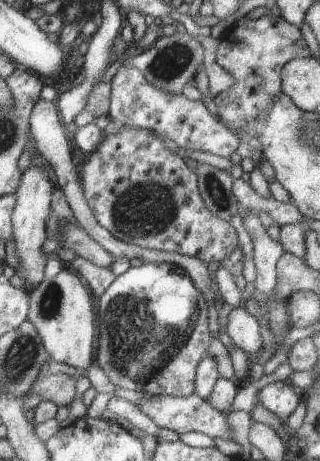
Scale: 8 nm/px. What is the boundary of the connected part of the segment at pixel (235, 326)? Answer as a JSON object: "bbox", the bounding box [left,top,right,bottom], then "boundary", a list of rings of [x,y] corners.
{"bbox":[227,307,262,356],"boundary":[[[233,307],[228,315],[227,334],[234,347],[242,348],[247,356],[255,356],[262,350],[261,328],[258,320],[241,307]]]}

